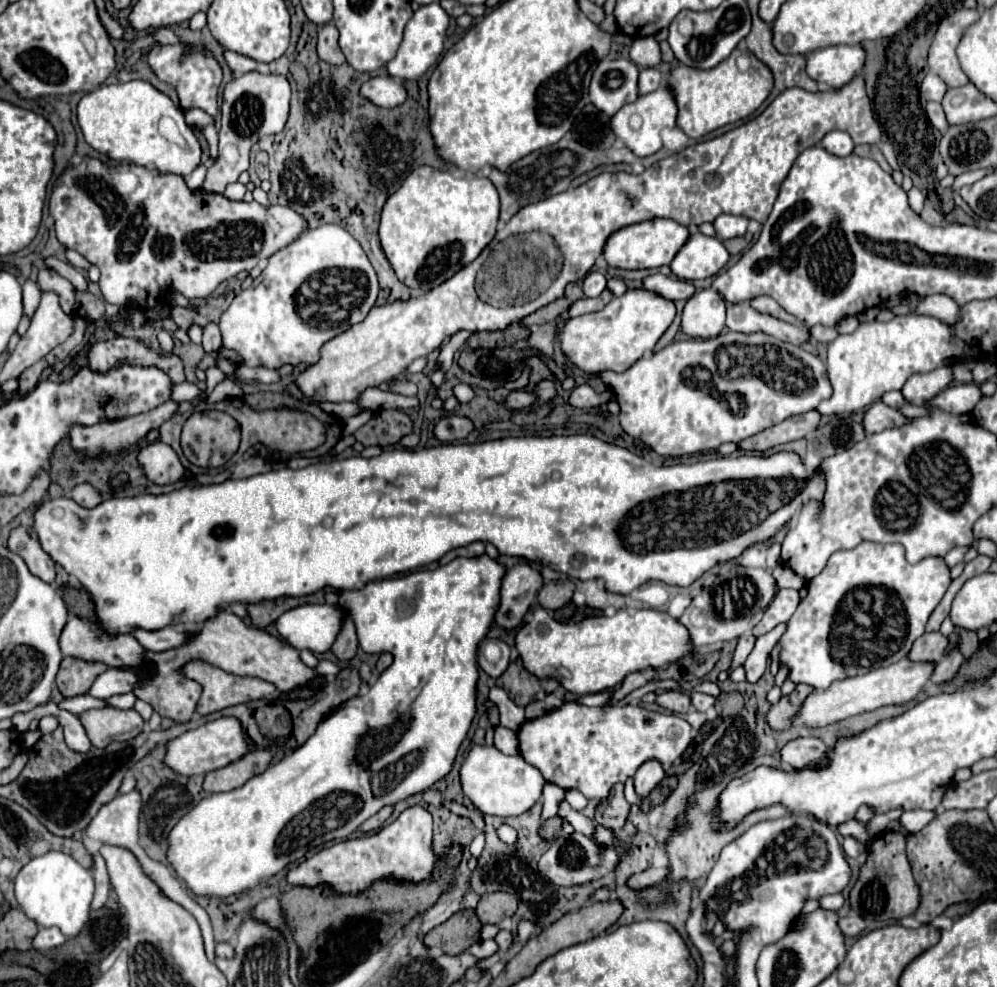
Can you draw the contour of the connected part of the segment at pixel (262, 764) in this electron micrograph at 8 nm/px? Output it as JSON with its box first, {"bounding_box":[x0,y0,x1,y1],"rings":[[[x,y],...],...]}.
{"bounding_box":[203,750,273,794],"rings":[[[251,750],[241,760],[229,764],[225,768],[209,772],[205,776],[203,790],[213,794],[213,792],[227,792],[227,790],[239,788],[249,778],[253,778],[257,774],[263,774],[271,760],[273,760],[273,752],[271,750]]]}

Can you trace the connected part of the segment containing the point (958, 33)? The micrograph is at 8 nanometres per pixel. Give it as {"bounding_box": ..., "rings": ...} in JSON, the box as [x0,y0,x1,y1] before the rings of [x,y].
{"bounding_box":[929,10,979,88],"rings":[[[957,10],[955,14],[947,16],[931,42],[929,48],[929,70],[937,74],[949,88],[959,88],[969,84],[967,74],[961,70],[955,48],[963,36],[963,32],[979,20],[979,10]]]}

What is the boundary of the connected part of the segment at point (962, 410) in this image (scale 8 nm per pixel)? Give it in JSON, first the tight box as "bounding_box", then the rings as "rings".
{"bounding_box":[935,384,981,414],"rings":[[[951,384],[939,396],[935,396],[935,406],[951,414],[969,414],[981,400],[981,390],[977,384]]]}

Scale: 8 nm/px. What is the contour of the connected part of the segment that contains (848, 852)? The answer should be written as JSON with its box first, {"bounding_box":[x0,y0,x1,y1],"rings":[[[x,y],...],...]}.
{"bounding_box":[842,837,866,857],"rings":[[[852,837],[845,838],[842,847],[845,855],[848,857],[857,857],[866,849],[865,846]]]}

